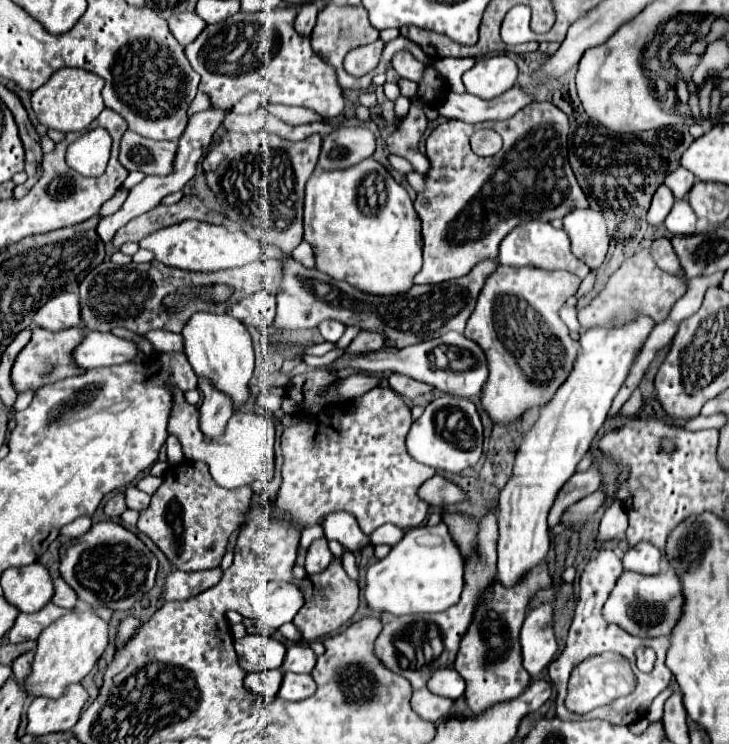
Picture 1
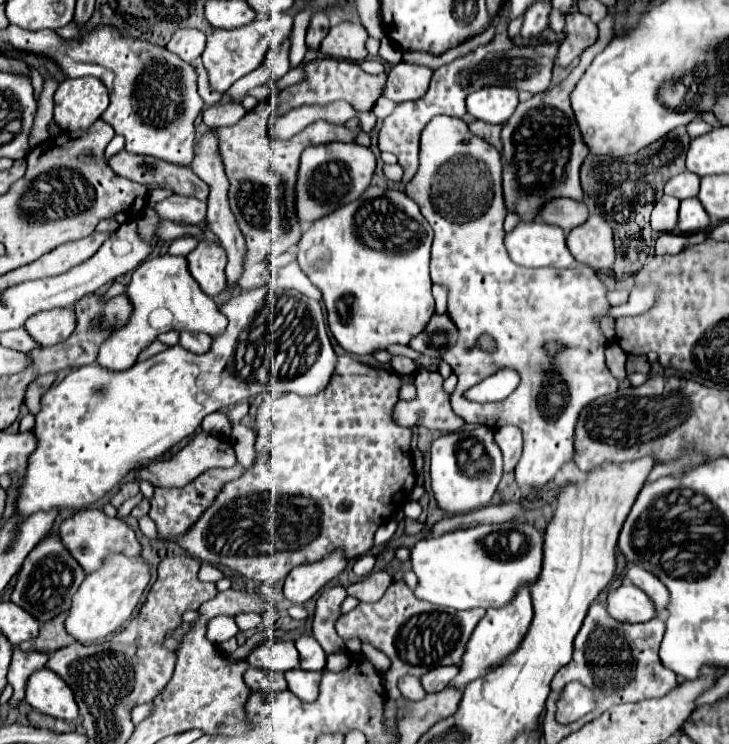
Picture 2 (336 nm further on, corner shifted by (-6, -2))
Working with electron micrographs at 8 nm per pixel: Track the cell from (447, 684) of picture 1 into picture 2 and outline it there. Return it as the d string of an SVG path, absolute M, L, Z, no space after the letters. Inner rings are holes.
M447 665L447 667L435 667L435 669L431 669L429 673L425 673L425 675L421 677L423 689L425 689L427 693L435 693L435 691L445 689L445 687L449 685L449 681L457 675L457 671L459 671L459 667L455 667L455 665Z

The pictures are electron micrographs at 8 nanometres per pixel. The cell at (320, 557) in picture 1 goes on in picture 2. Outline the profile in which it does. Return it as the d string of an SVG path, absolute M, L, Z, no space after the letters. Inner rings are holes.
M331 587L325 589L317 601L313 619L313 637L319 641L319 645L327 655L341 653L345 649L343 639L339 639L335 631L335 621L341 615L341 603L345 597L347 597L345 587Z

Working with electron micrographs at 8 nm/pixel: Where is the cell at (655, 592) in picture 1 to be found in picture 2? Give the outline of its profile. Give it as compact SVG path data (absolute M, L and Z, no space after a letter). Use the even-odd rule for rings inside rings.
M623 581L615 591L609 591L607 613L621 623L645 623L655 617L655 607L639 587Z

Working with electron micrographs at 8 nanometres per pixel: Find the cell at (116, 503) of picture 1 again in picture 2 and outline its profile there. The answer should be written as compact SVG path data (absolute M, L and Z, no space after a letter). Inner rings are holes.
M127 481L127 483L123 483L121 489L113 495L111 503L113 503L115 507L119 507L123 501L127 501L129 497L135 497L137 493L139 493L139 483L135 483L135 481Z

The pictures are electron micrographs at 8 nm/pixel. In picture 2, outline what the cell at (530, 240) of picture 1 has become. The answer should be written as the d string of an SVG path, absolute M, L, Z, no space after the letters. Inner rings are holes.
M519 221L507 235L505 247L511 259L523 267L573 267L575 259L565 245L559 227L541 221Z

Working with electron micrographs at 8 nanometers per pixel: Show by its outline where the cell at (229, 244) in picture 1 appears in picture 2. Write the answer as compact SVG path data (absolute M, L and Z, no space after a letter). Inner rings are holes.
M201 241L197 249L193 249L187 255L187 261L193 279L209 297L215 297L227 289L227 275L225 275L227 255L223 247L211 241Z

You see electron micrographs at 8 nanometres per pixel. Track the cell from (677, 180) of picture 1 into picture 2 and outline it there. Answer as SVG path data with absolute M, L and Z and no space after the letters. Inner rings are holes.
M683 171L683 173L679 173L679 175L675 175L673 179L667 181L665 193L673 195L677 199L697 197L697 193L699 193L699 177L693 175L691 171Z

